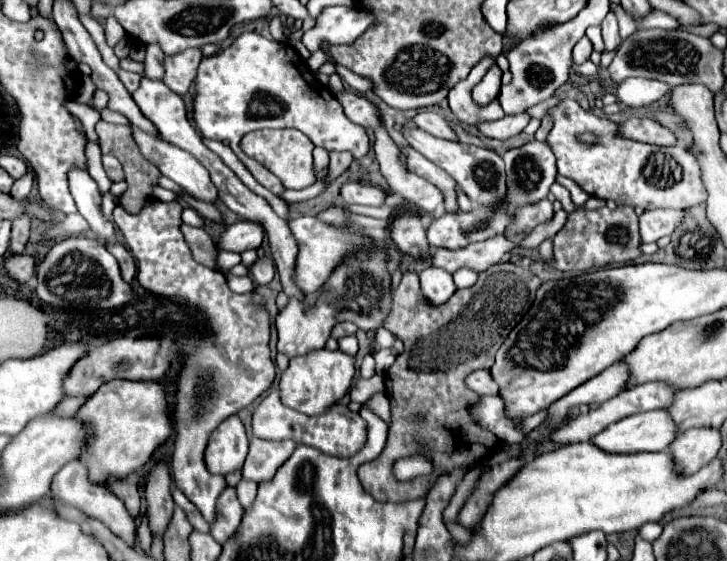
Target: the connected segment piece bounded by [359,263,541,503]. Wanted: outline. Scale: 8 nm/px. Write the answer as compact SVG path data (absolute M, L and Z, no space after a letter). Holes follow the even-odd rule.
M497 263L483 271L473 287L457 289L443 305L429 305L421 293L419 275L411 271L403 273L403 279L393 293L393 311L385 323L385 327L403 341L403 353L397 355L395 363L385 373L385 393L391 403L387 445L379 459L359 467L359 481L375 501L403 503L427 493L425 479L399 483L391 473L395 459L419 451L419 441L427 445L429 451L425 453L435 461L435 477L429 481L429 487L443 475L443 469L469 469L477 459L495 451L499 439L469 419L467 405L477 401L479 395L465 387L465 375L493 365L497 349L529 311L539 285L541 281L531 271L513 263ZM417 413L421 413L421 419L415 419Z

